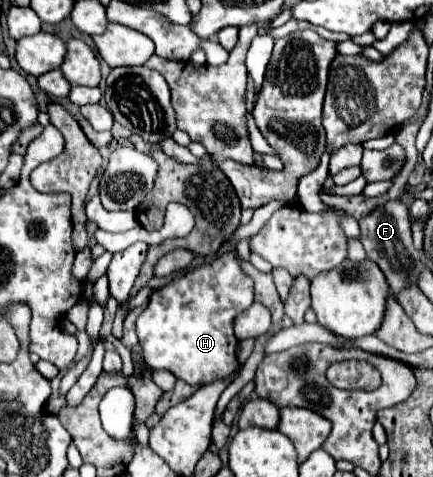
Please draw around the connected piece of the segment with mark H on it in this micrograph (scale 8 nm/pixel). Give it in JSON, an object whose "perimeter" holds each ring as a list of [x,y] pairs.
{"perimeter":[[[233,253],[207,263],[151,295],[135,329],[145,351],[145,363],[167,369],[189,385],[207,385],[239,369],[233,321],[253,303],[253,279],[247,277]]]}

